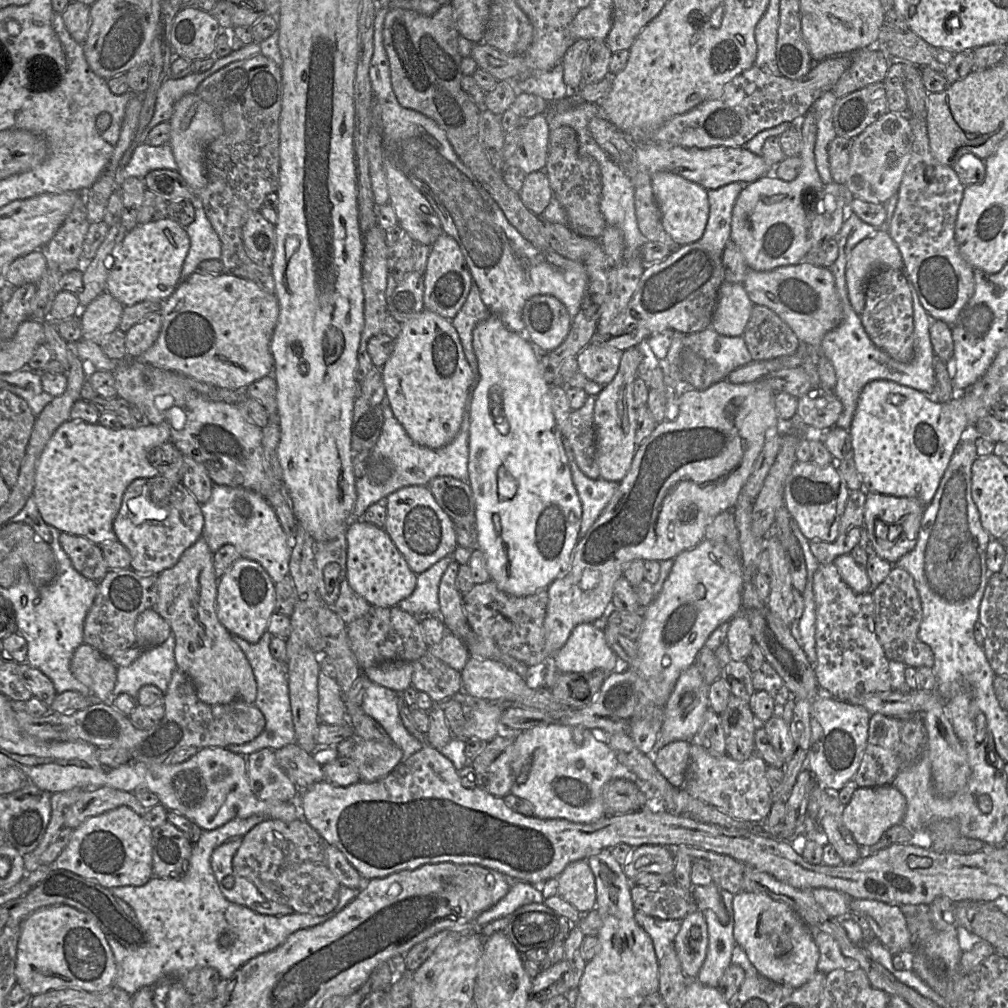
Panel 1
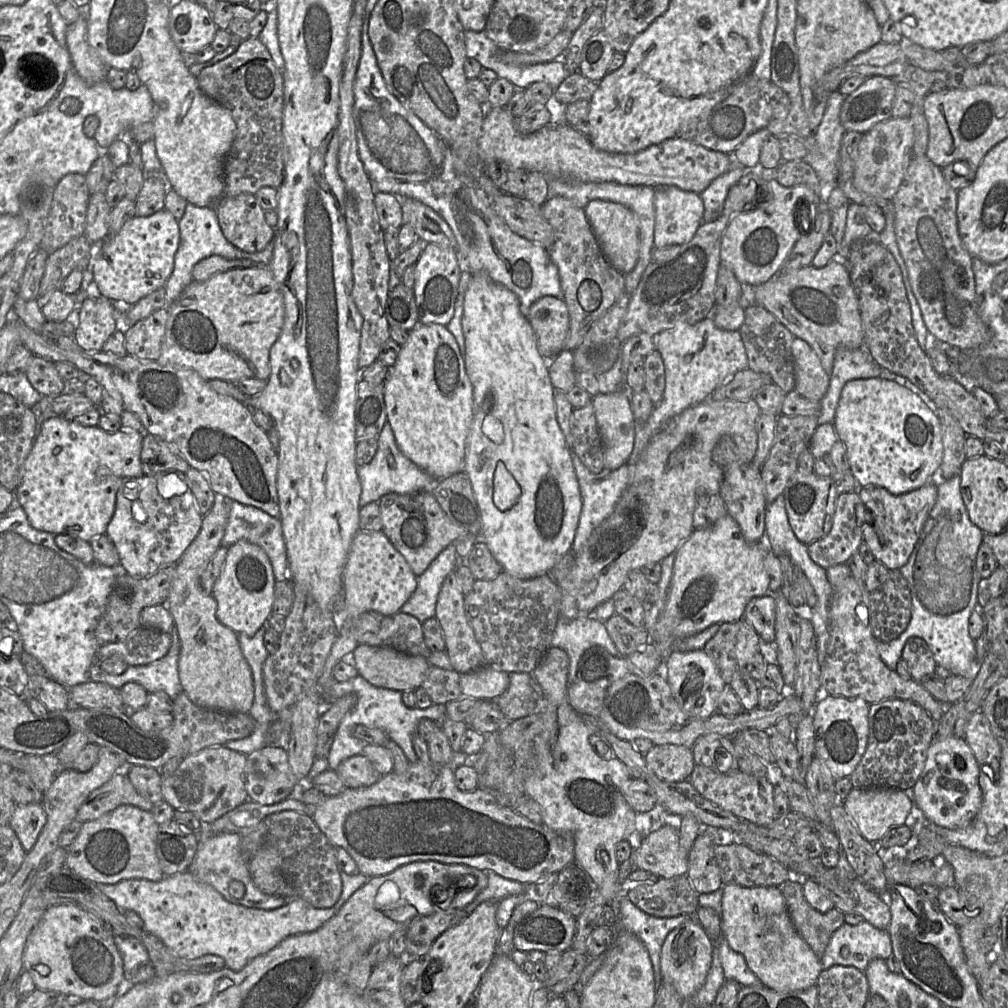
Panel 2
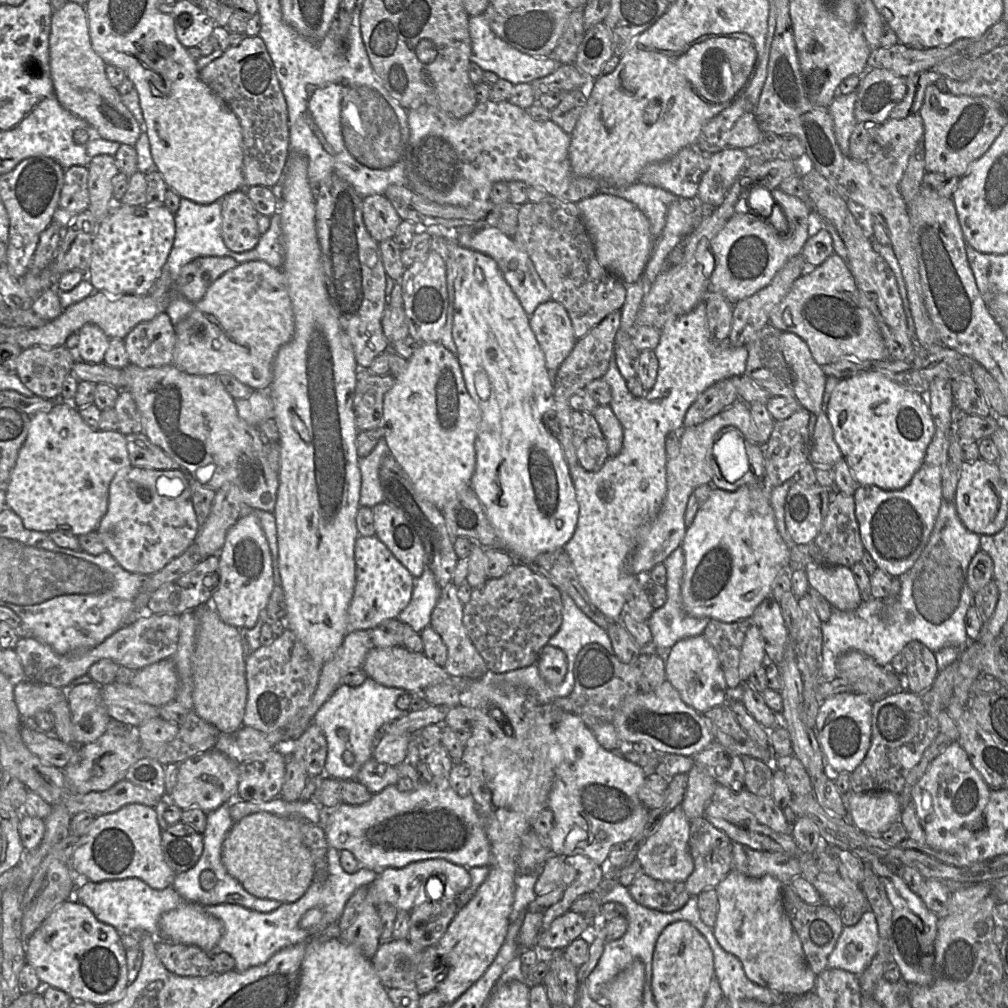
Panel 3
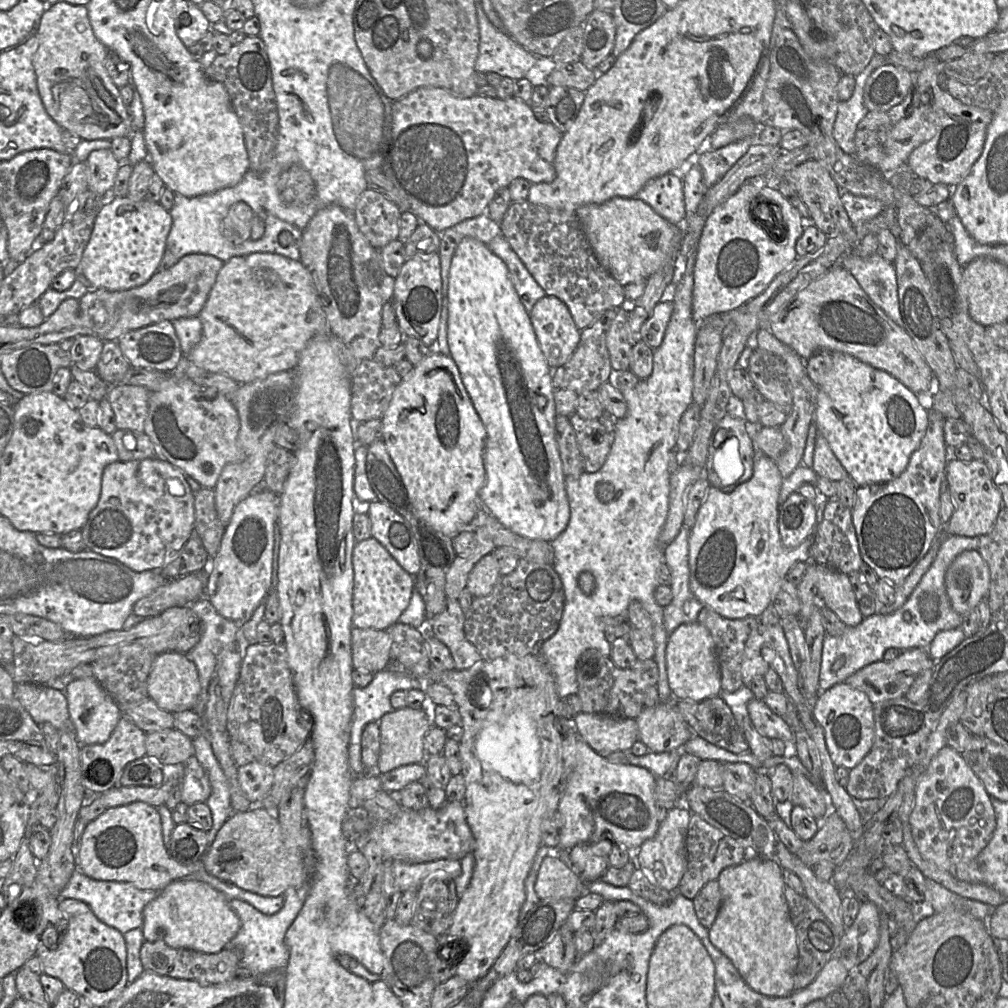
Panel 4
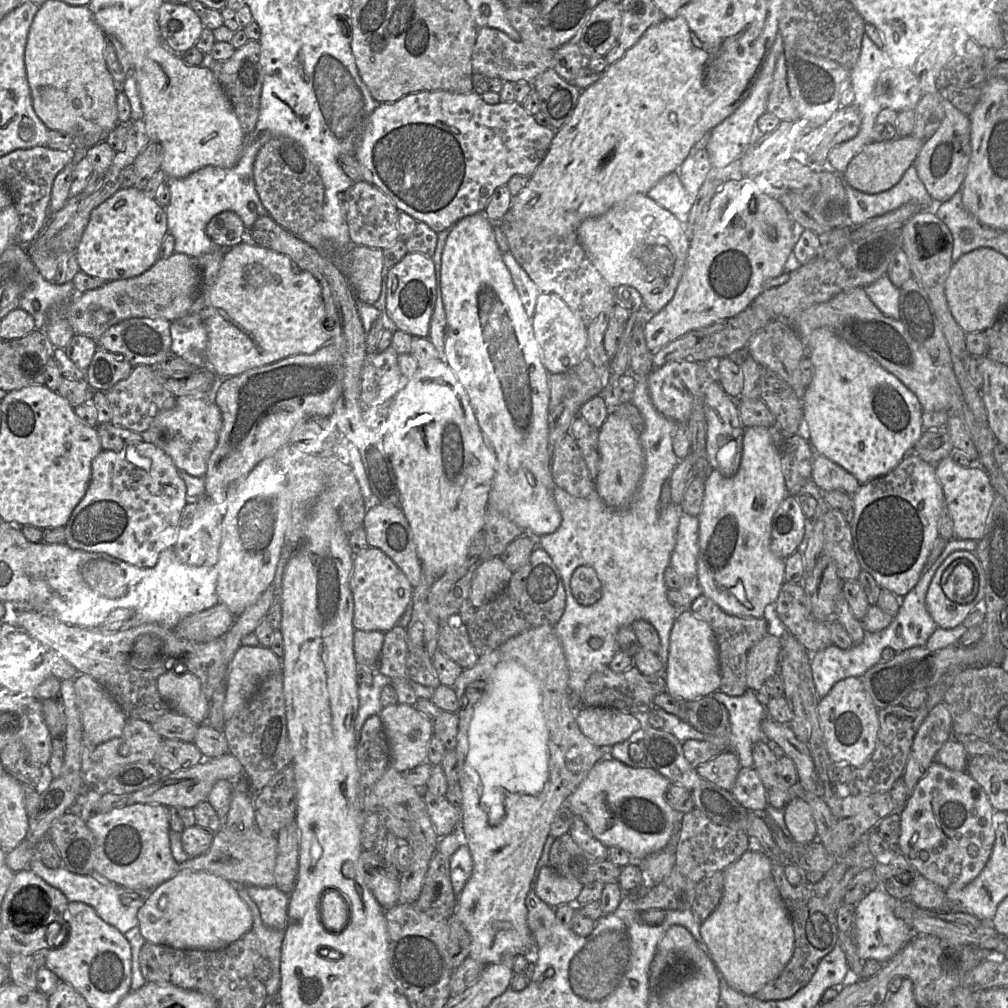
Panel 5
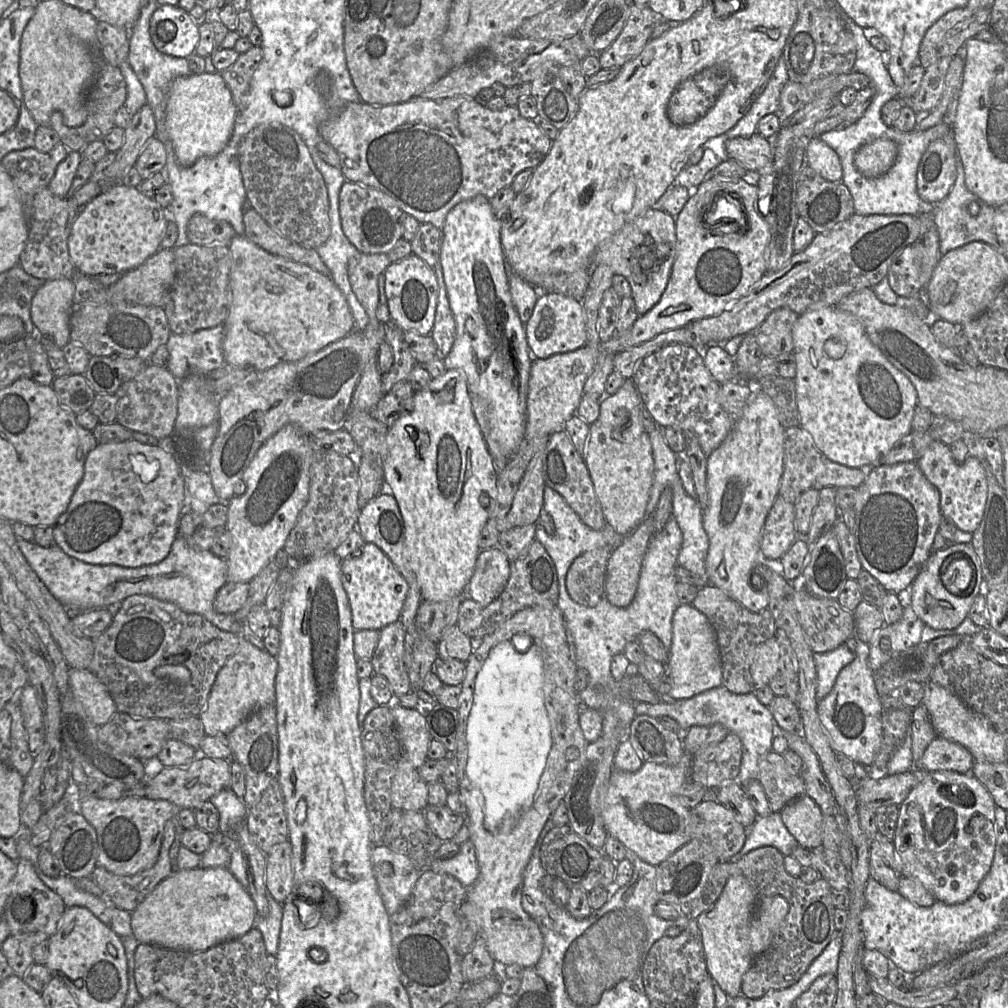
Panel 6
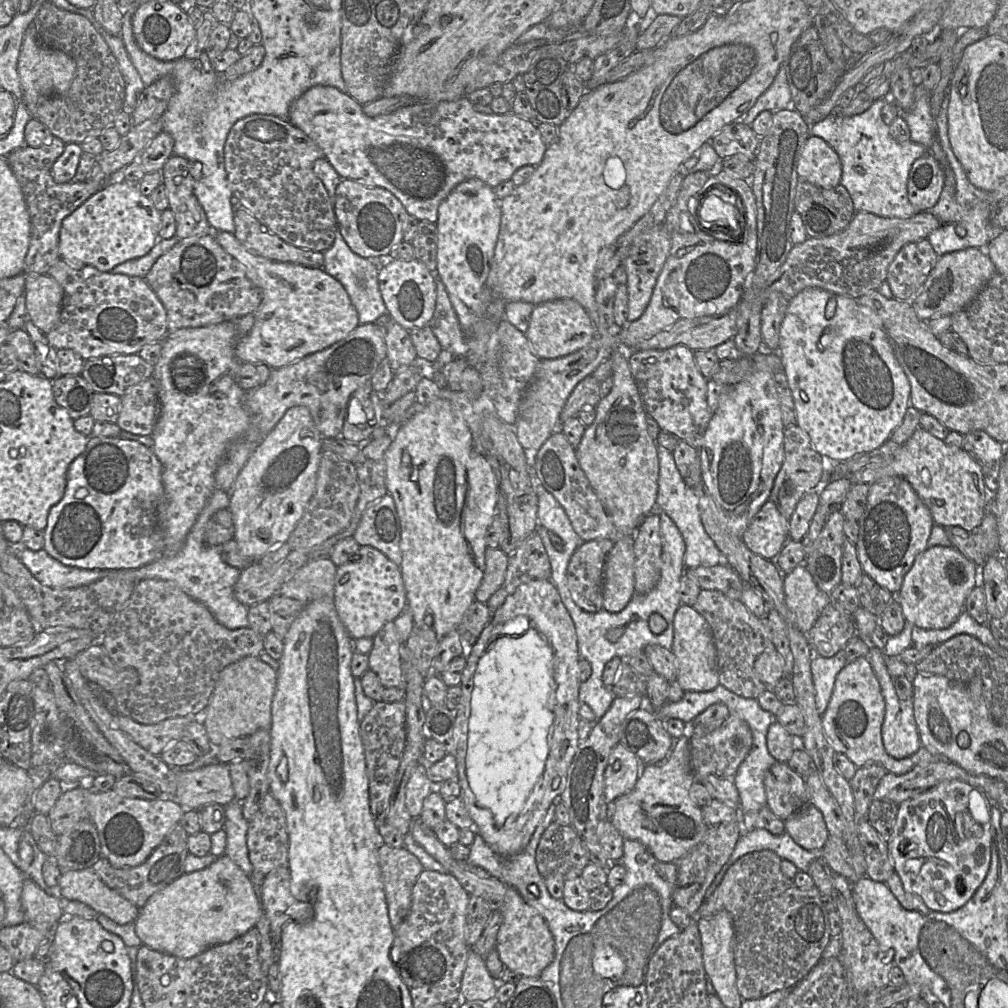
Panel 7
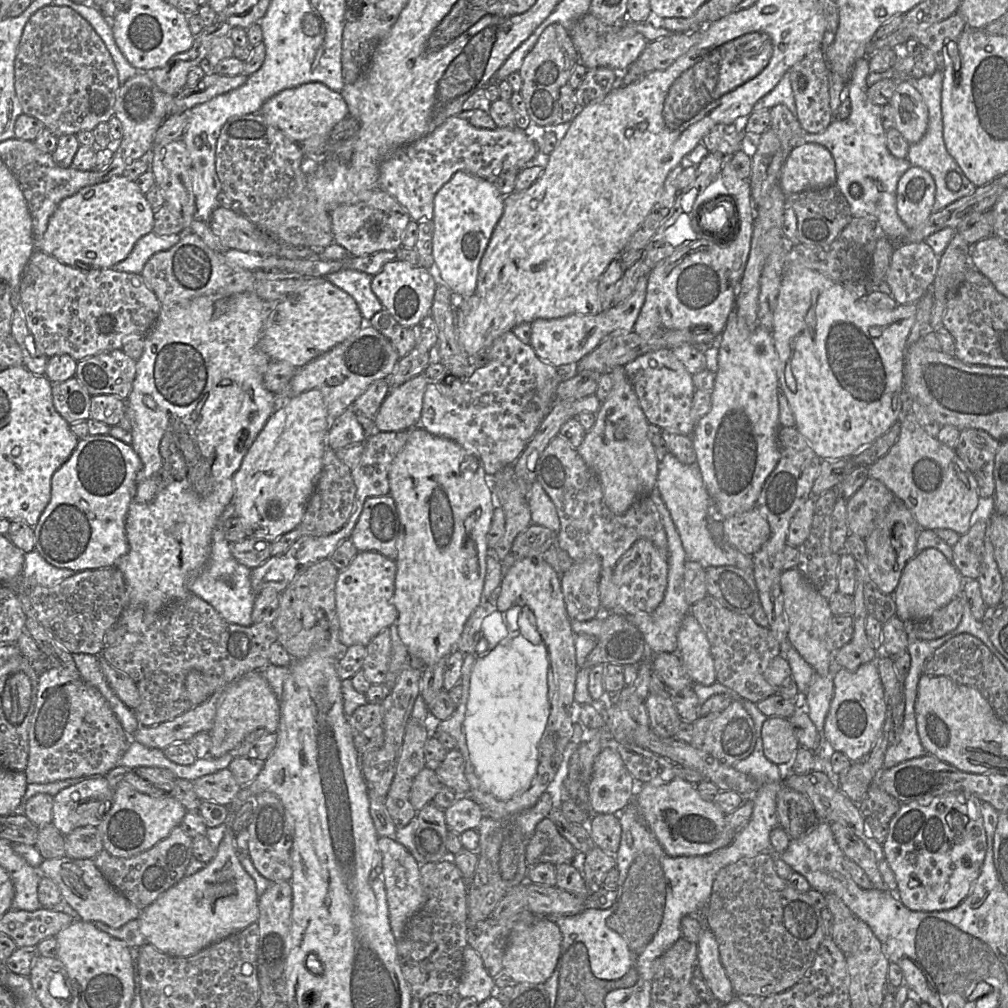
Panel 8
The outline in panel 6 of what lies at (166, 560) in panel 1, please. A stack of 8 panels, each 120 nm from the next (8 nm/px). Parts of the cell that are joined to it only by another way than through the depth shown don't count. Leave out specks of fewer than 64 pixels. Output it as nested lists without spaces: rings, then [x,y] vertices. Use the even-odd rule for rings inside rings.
[[[175,438],[160,440],[159,445],[155,446],[143,444],[133,439],[117,443],[98,444],[87,455],[83,479],[77,486],[66,511],[60,515],[54,526],[54,542],[67,555],[89,564],[115,564],[128,568],[157,564],[169,554],[174,540],[179,535],[179,520],[185,510],[186,485],[181,471],[181,462],[176,456]]]

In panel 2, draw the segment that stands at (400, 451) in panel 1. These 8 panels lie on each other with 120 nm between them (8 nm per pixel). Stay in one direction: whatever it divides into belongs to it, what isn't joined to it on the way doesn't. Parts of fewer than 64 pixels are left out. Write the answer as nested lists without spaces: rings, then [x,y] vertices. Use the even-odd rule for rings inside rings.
[[[387,421],[377,437],[377,443],[377,451],[371,462],[357,467],[357,475],[361,484],[360,508],[370,502],[378,502],[383,495],[390,493],[412,494],[424,491],[432,492],[436,483],[440,480],[421,470],[400,452],[391,426]]]

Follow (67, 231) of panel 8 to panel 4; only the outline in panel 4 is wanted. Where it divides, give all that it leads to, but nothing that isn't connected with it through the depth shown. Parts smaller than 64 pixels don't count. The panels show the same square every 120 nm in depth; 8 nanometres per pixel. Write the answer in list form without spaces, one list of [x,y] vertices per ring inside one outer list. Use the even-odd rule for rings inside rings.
[[[127,196],[108,197],[97,213],[79,271],[88,279],[91,288],[116,292],[142,286],[159,269],[171,226],[170,212],[159,202],[133,201]]]

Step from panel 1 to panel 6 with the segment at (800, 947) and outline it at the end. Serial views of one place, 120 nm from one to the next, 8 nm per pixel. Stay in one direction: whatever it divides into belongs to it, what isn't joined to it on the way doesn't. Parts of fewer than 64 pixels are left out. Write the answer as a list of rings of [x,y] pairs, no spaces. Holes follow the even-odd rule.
[[[734,874],[729,877],[716,903],[696,919],[701,931],[707,971],[730,999],[741,994],[743,975],[754,958],[770,946],[788,912],[789,905],[784,897],[760,897],[745,876]]]

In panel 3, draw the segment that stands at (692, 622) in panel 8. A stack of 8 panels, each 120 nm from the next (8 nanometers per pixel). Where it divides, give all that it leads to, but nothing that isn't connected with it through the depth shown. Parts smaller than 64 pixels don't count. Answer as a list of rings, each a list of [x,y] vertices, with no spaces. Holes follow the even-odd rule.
[[[703,635],[679,640],[665,654],[665,674],[682,701],[697,712],[725,704],[728,686],[715,649]]]

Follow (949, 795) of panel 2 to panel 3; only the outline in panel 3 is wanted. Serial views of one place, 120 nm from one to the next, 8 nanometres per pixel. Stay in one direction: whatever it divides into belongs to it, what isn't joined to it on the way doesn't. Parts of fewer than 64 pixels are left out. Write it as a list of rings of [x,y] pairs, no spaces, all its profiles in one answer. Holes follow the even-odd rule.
[[[951,742],[932,760],[911,792],[917,818],[925,832],[926,845],[959,857],[965,846],[985,830],[985,809],[990,791],[959,742]]]

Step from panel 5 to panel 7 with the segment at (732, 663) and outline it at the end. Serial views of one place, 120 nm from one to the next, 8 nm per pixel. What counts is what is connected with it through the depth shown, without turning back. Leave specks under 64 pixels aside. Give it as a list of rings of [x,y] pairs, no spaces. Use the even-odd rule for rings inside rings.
[[[701,589],[692,607],[706,619],[711,629],[716,649],[719,683],[739,696],[757,699],[767,687],[756,677],[754,662],[767,647],[774,645],[767,617],[755,616],[742,601],[730,599],[718,590]]]

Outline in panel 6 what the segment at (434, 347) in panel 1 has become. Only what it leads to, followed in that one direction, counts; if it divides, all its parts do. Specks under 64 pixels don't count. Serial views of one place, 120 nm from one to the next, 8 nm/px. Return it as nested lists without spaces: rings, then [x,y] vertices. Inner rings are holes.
[[[459,369],[446,370],[441,376],[432,378],[427,387],[421,391],[416,391],[411,402],[410,410],[404,411],[400,417],[388,428],[386,436],[386,454],[383,460],[384,485],[389,487],[391,495],[397,502],[400,514],[405,527],[405,540],[403,546],[403,557],[408,562],[409,568],[414,572],[423,600],[443,601],[451,597],[466,593],[468,584],[473,575],[476,561],[480,553],[479,538],[483,527],[489,519],[486,508],[480,504],[480,496],[487,494],[490,499],[496,499],[496,479],[497,472],[492,457],[487,449],[482,433],[474,417],[470,392],[464,372]]]

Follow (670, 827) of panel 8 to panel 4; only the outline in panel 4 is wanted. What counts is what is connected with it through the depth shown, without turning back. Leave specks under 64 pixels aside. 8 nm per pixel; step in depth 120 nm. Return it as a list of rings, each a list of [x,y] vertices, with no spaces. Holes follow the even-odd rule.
[[[577,733],[577,744],[575,745],[575,767],[568,777],[564,794],[561,800],[559,801],[558,809],[557,809],[557,811],[559,811],[559,813],[563,816],[564,819],[564,824],[560,831],[560,842],[558,847],[550,847],[550,851],[548,855],[559,856],[559,848],[570,850],[572,847],[574,847],[577,844],[587,844],[590,846],[592,852],[595,855],[603,856],[603,857],[607,857],[609,855],[614,845],[621,845],[630,851],[637,851],[637,849],[641,846],[641,844],[644,841],[655,836],[659,824],[661,822],[662,813],[667,811],[667,810],[662,810],[655,803],[654,788],[655,788],[656,778],[657,777],[651,771],[649,771],[644,767],[635,766],[631,764],[620,764],[607,760],[604,757],[604,755],[593,750],[584,741],[584,739]]]

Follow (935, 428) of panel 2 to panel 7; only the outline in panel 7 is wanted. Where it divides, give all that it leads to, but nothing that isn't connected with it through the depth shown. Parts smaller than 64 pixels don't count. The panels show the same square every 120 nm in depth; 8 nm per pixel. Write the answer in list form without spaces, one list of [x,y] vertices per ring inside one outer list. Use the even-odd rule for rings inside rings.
[[[807,288],[797,294],[789,301],[780,328],[777,353],[793,396],[796,424],[809,435],[813,447],[822,457],[831,459],[831,462],[846,462],[874,451],[886,443],[902,424],[910,406],[910,382],[893,353],[880,318],[859,305],[857,299],[821,288]],[[831,298],[835,298],[836,312],[828,319],[825,311]],[[826,327],[832,328],[830,334],[834,338],[827,348],[820,351],[818,343]]]

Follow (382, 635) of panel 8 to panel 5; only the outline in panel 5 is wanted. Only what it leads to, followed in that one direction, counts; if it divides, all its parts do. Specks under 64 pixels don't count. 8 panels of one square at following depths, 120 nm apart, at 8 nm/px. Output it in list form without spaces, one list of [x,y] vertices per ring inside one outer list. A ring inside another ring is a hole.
[[[397,624],[384,633],[377,672],[391,678],[399,703],[414,705],[418,698],[409,684],[407,654],[406,629]]]

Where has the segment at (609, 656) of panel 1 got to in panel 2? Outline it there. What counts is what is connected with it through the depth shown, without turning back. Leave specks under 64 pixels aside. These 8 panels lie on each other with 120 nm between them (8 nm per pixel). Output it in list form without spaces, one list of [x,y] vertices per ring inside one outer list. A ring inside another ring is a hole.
[[[609,599],[598,605],[591,616],[576,619],[559,616],[551,646],[563,649],[569,656],[568,687],[574,683],[579,660],[588,648],[601,646],[612,656],[621,656],[605,625],[615,613],[614,601]]]

